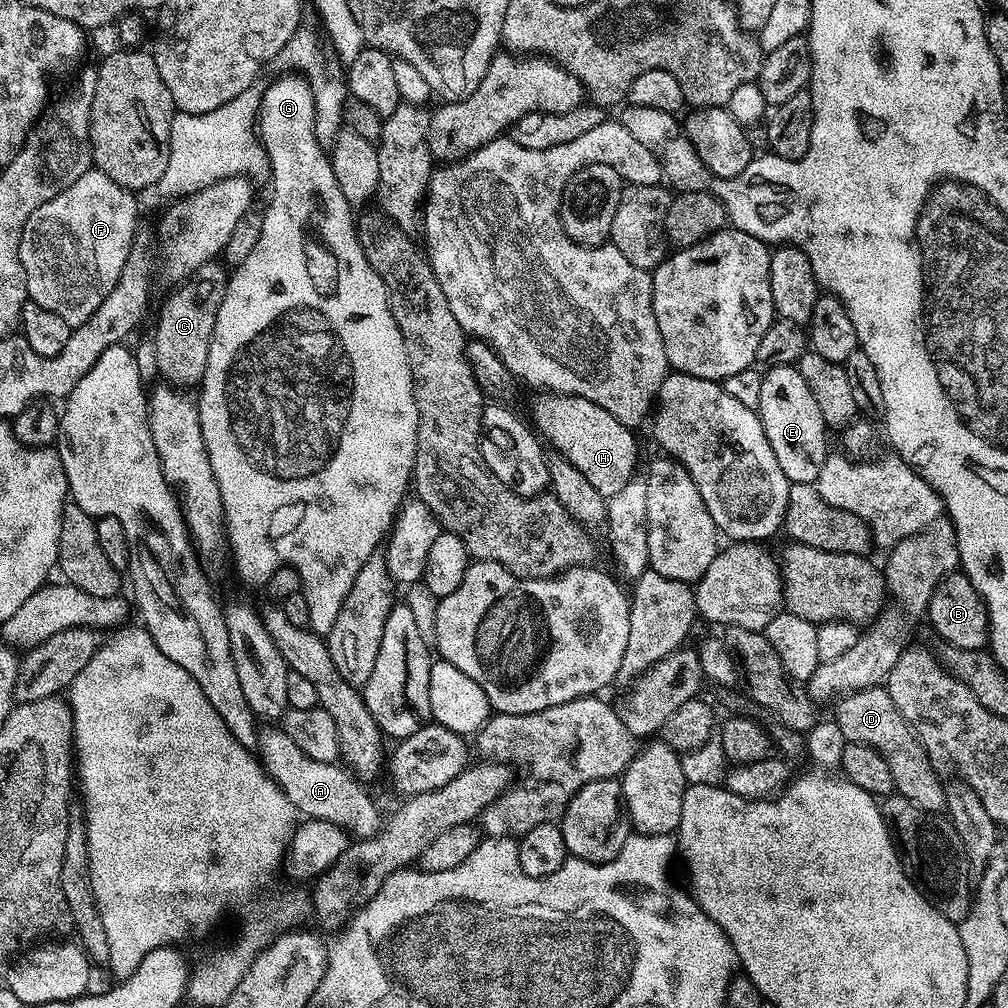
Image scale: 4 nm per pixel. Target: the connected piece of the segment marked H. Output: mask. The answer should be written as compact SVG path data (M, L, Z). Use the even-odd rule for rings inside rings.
M540 394L532 404L532 420L535 431L545 441L552 443L551 447L561 452L572 465L590 481L590 486L598 490L605 498L618 494L626 482L637 475L636 472L636 435L610 410L602 410L594 402L577 396L557 396L555 394Z

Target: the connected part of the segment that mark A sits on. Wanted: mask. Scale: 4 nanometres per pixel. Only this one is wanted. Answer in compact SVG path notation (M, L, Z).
M278 726L259 729L258 754L262 768L284 792L301 817L310 820L329 820L356 838L371 838L382 828L376 804L368 797L361 781L355 779L347 767L337 763L314 762Z

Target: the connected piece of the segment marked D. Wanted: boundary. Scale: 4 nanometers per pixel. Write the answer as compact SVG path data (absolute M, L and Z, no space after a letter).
M877 686L850 692L841 695L835 704L834 727L842 730L847 743L865 744L886 758L890 774L894 774L894 789L899 795L910 798L910 802L922 806L922 810L945 811L946 784L940 781L941 773L932 765L922 742L916 737L916 731L909 726L906 718L902 718L898 706L894 706L894 698L890 698L887 687Z

